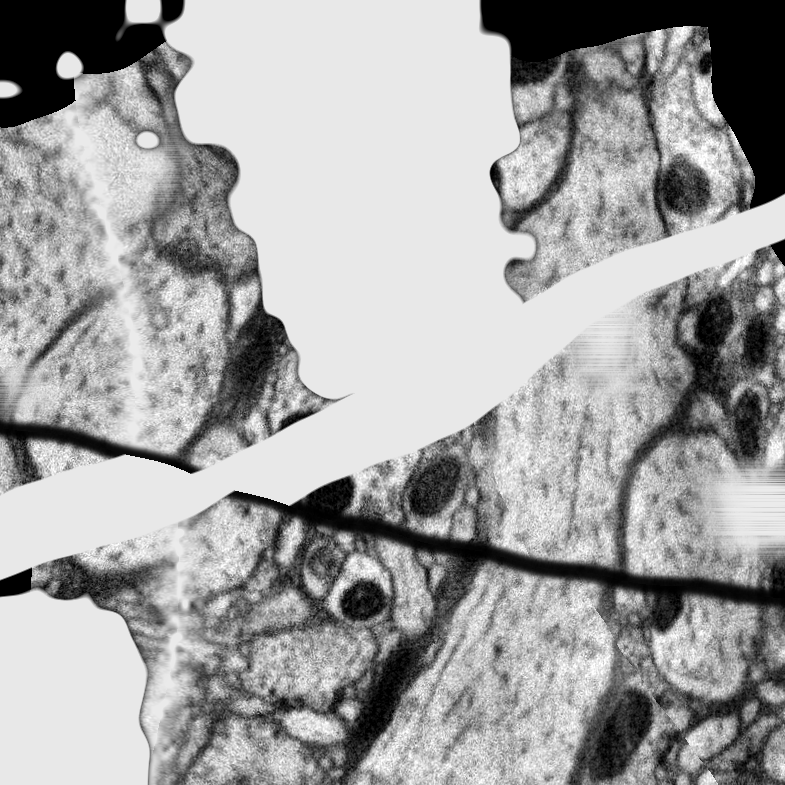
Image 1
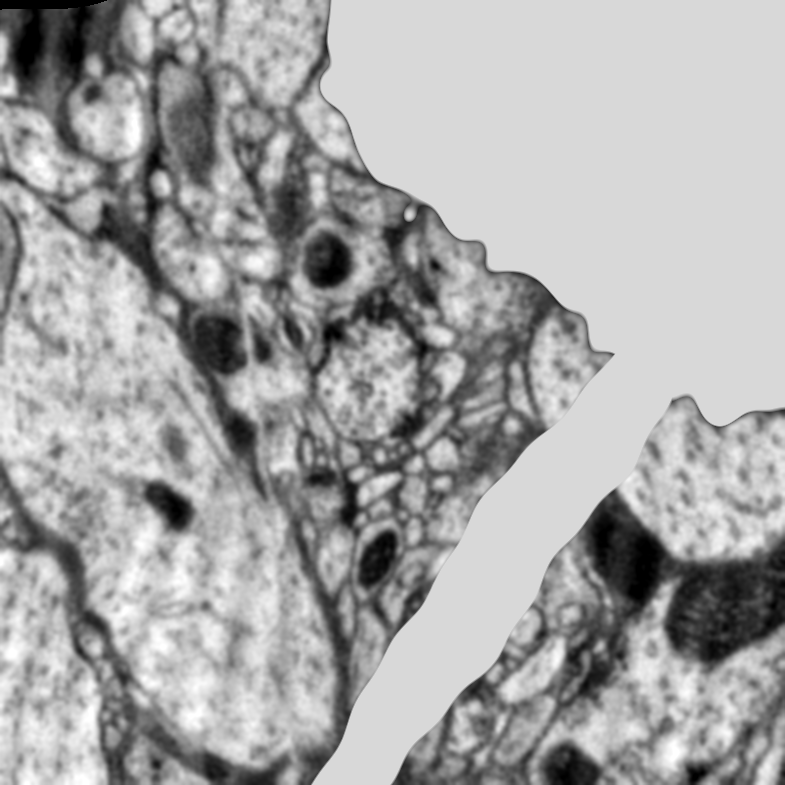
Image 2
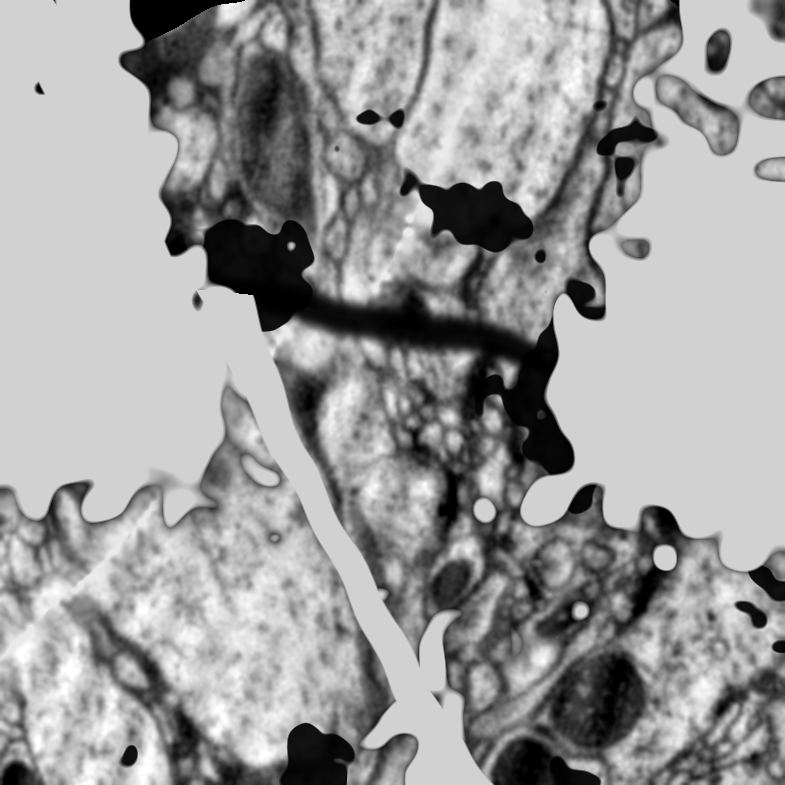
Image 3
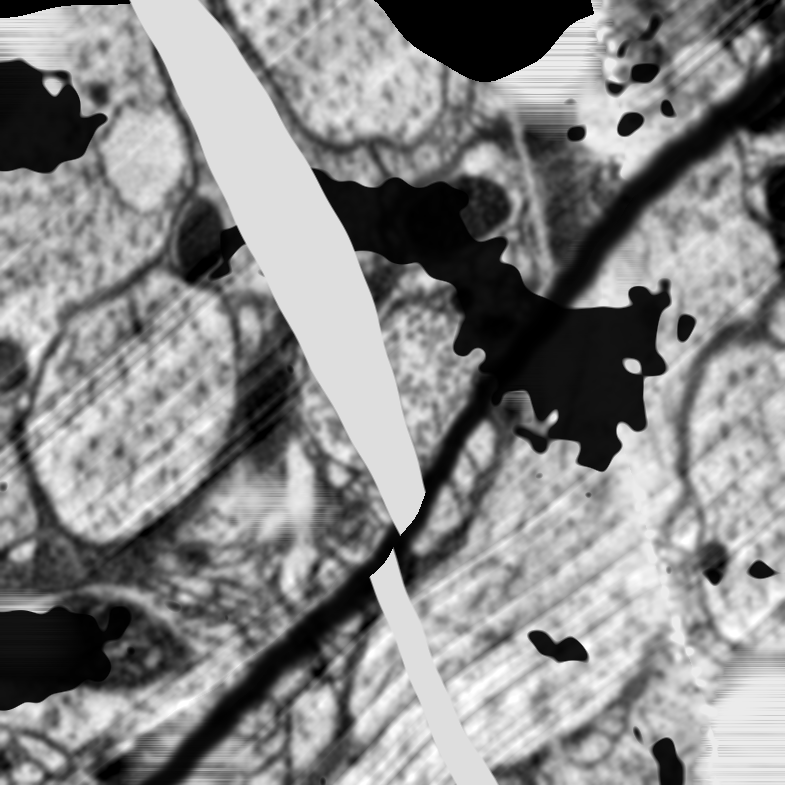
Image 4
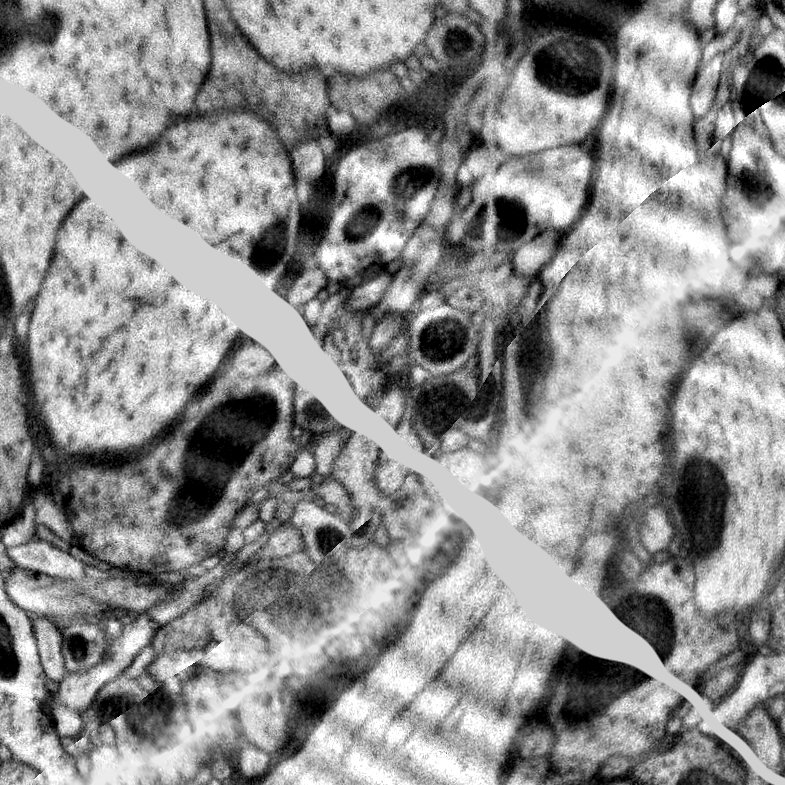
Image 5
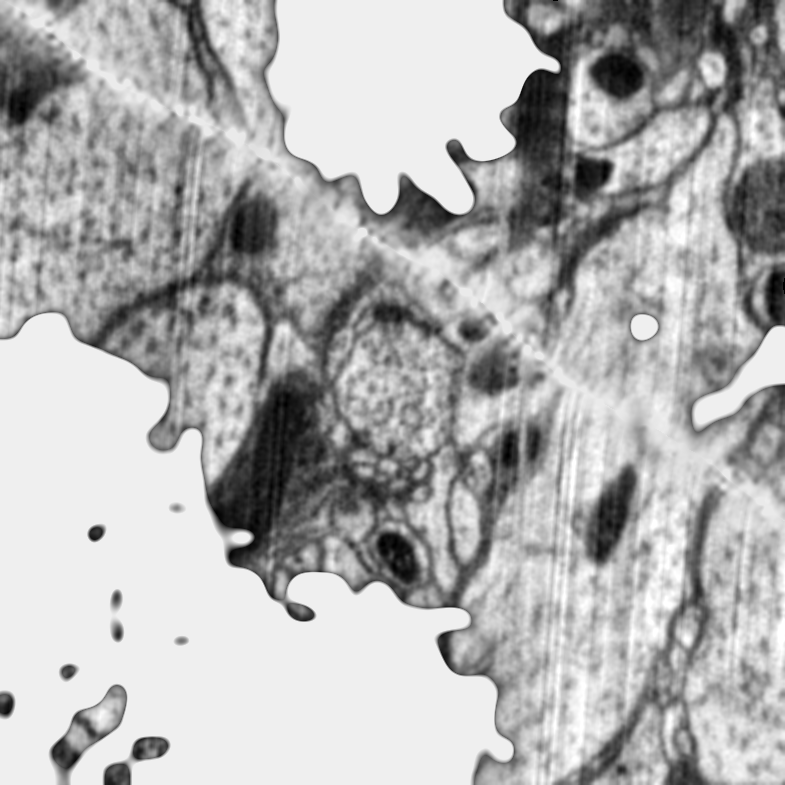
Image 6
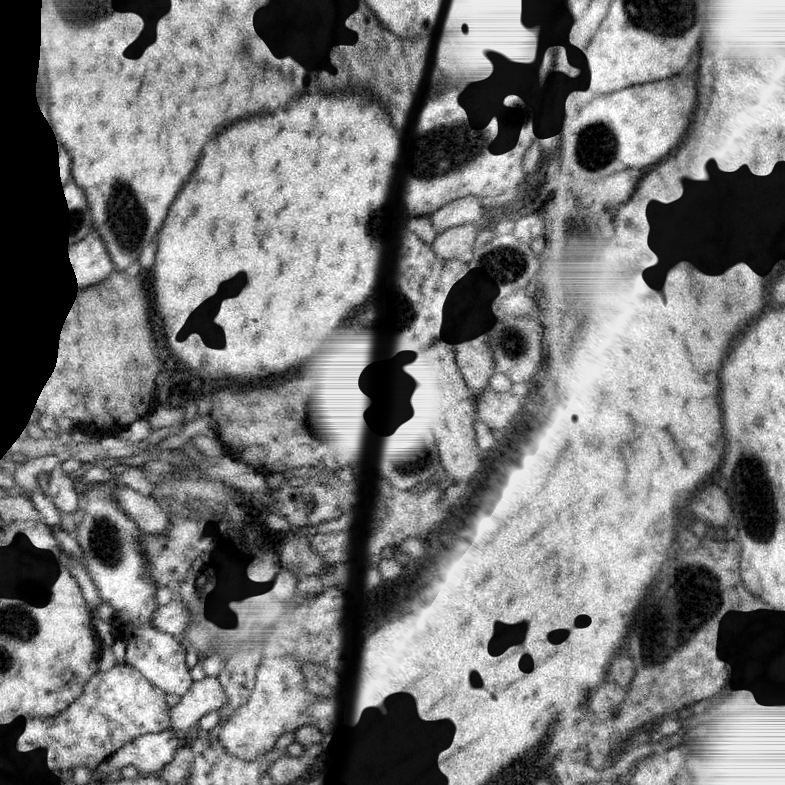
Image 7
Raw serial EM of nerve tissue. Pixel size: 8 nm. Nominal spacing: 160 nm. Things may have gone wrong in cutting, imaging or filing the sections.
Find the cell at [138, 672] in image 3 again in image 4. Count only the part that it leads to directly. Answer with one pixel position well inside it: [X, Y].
[687, 532]

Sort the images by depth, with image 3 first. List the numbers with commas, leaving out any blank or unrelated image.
3, 2, 6, 4, 1, 7, 5

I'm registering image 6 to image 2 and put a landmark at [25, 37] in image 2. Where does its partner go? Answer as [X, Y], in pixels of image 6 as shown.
[689, 19]

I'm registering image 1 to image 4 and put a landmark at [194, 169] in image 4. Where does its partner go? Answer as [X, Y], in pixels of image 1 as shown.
[177, 187]

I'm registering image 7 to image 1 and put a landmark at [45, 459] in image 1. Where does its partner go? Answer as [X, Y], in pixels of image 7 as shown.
[169, 357]

